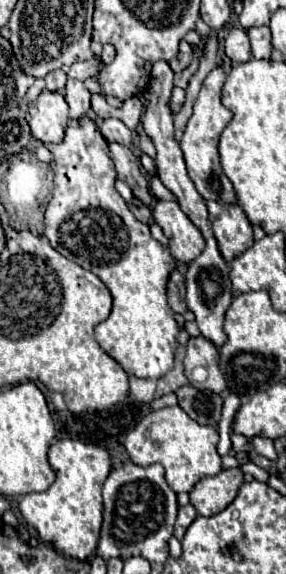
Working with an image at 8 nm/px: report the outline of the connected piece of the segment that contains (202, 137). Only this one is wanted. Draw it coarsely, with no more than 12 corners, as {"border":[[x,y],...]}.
{"border":[[225,71],[203,79],[181,137],[203,199],[235,203],[217,153],[233,119],[221,105]]}

